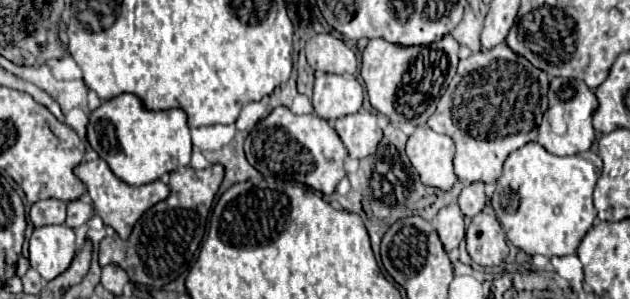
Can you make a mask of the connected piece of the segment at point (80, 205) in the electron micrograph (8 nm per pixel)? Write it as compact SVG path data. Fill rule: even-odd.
M71 201L67 203L67 221L65 225L75 229L75 227L83 227L91 217L95 215L91 205L85 205L83 201Z

